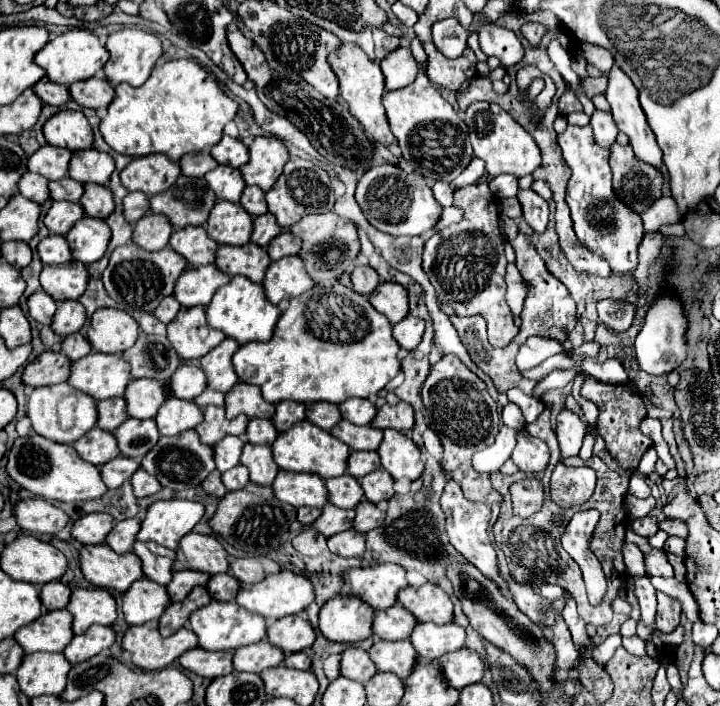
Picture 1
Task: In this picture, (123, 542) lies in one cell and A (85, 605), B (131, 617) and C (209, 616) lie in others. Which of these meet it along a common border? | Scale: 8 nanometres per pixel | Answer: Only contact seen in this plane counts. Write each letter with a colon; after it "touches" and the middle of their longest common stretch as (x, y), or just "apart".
A: apart
B: apart
C: apart

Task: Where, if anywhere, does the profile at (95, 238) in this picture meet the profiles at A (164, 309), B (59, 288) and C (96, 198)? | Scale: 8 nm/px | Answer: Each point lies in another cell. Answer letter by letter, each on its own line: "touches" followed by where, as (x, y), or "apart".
A: apart
B: touches (80, 262)
C: touches (95, 217)

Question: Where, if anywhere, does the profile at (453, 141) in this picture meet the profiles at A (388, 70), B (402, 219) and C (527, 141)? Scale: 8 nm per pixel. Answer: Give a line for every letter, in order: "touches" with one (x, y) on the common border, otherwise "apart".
A: touches (416, 73)
B: touches (421, 175)
C: touches (468, 134)

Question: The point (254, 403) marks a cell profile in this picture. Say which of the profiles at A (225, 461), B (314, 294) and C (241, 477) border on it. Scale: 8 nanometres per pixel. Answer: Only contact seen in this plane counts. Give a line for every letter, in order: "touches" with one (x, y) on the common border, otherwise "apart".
A: apart
B: touches (260, 391)
C: apart

